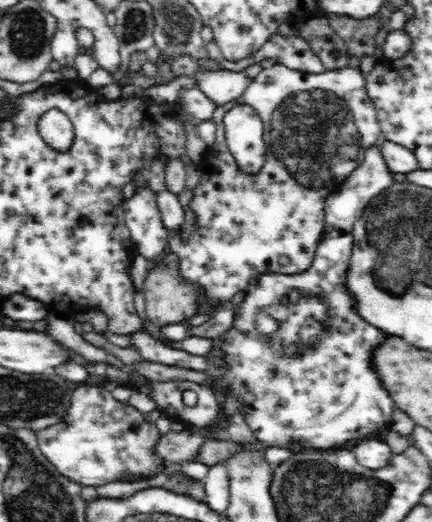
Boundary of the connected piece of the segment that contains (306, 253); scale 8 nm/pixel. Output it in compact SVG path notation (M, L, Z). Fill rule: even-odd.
M275 64L271 68L263 69L253 80L249 87L236 100L227 104L218 106L215 109L212 121L216 124L216 139L211 147L204 153L203 161L197 164L197 172L200 178L198 184L193 188L193 198L190 201L189 208L195 215L195 229L191 232L189 238L182 238L181 230L169 231L165 238L167 241L167 250L172 251L178 256L178 272L189 283L197 284L204 291L205 300L201 302L200 310L209 310L211 304L223 304L229 302L237 292L245 291L253 279L265 273L278 274L299 274L305 272L311 267L313 256L317 246L320 244L321 237L325 237L325 200L329 194L337 192L337 188L341 188L341 184L345 182L345 178L349 178L353 174L353 170L357 170L357 164L362 163L366 149L382 139L382 130L380 129L376 109L367 95L366 79L361 75L360 69L349 68L348 66L341 70L325 71L322 73L305 73L290 69L282 64ZM235 105L248 105L253 107L256 113L262 118L264 123L264 141L266 142L266 159L261 166L261 170L257 174L249 174L243 172L236 163L234 156L228 150L226 137L222 135L223 119L226 112L229 112Z

